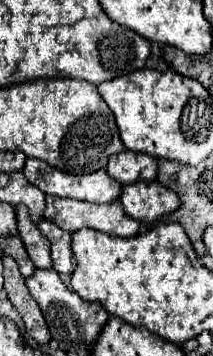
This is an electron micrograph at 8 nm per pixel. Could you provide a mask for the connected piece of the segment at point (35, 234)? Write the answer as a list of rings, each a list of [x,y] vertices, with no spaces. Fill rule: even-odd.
[[[17,205],[17,225],[19,225],[19,237],[35,263],[37,269],[53,269],[51,265],[51,245],[47,237],[41,235],[37,225],[29,219],[29,209],[25,205]]]

